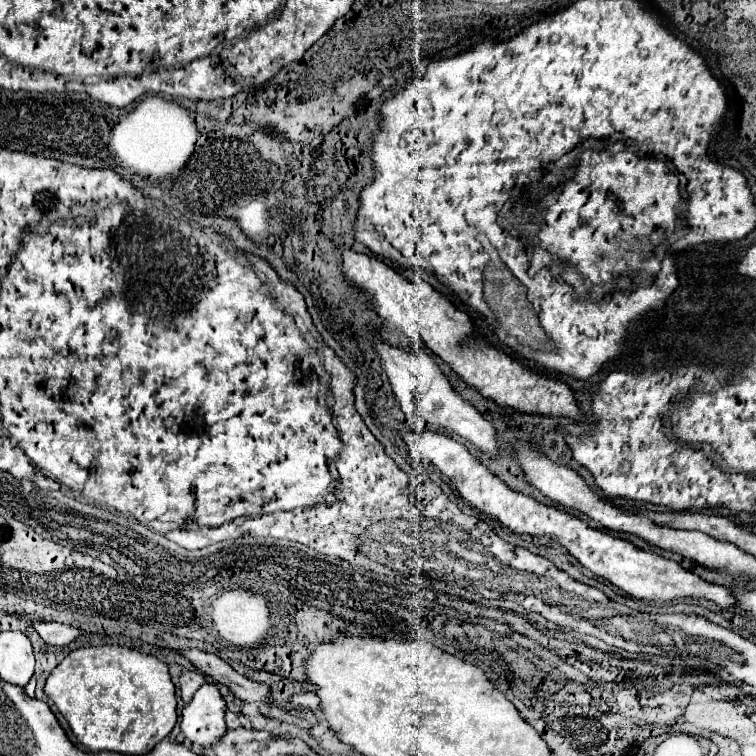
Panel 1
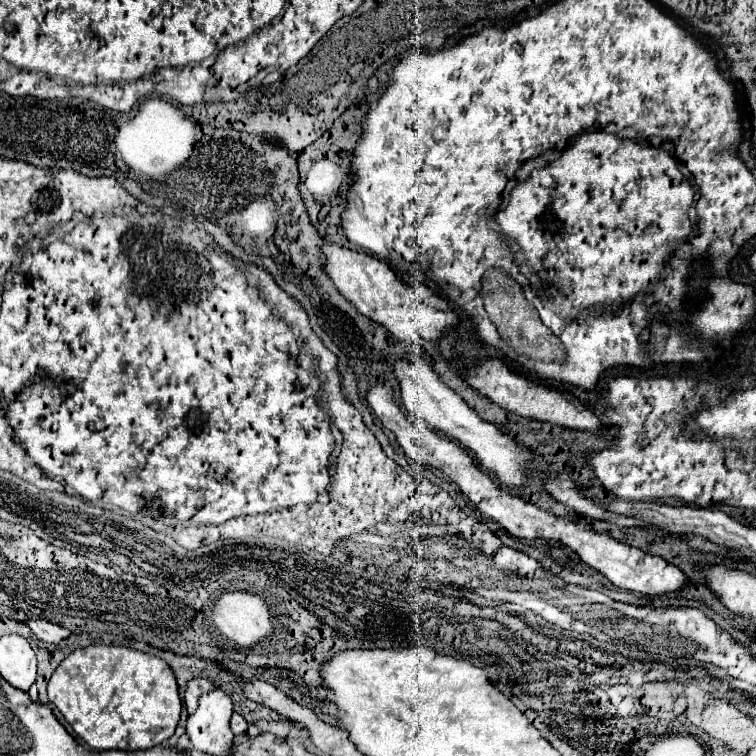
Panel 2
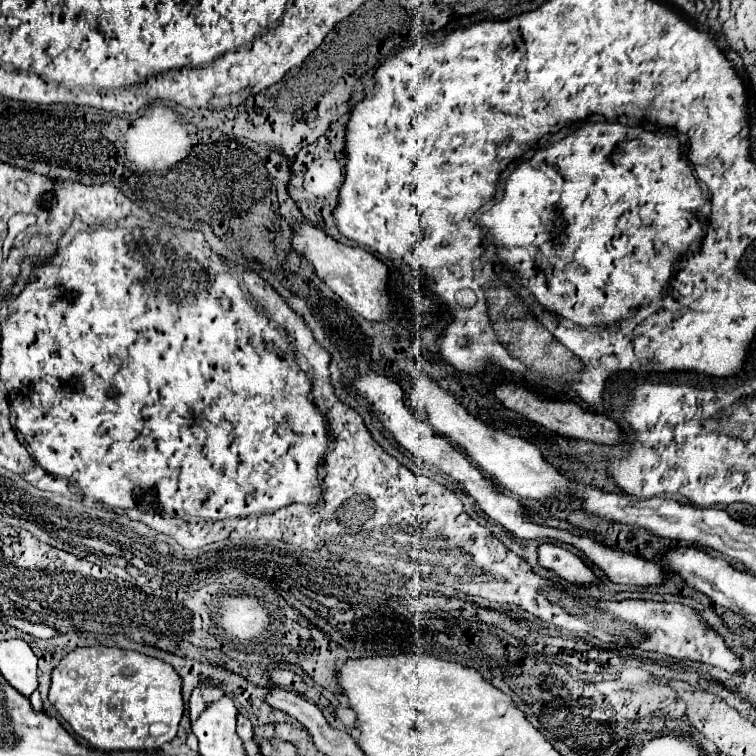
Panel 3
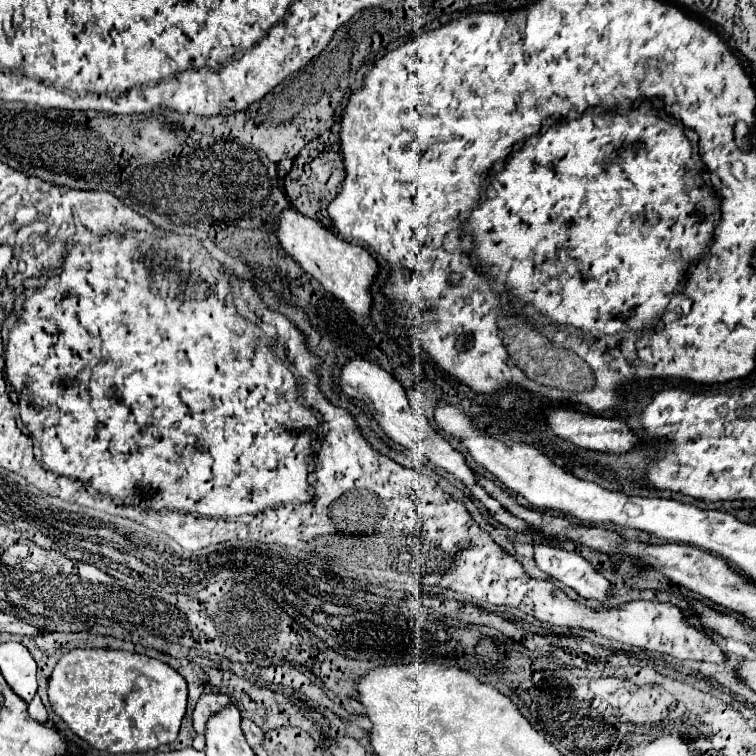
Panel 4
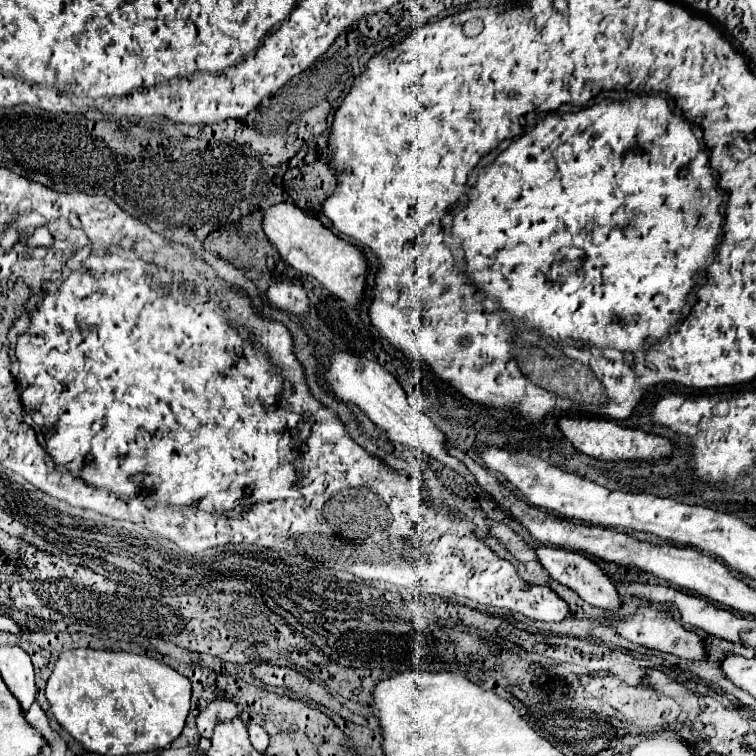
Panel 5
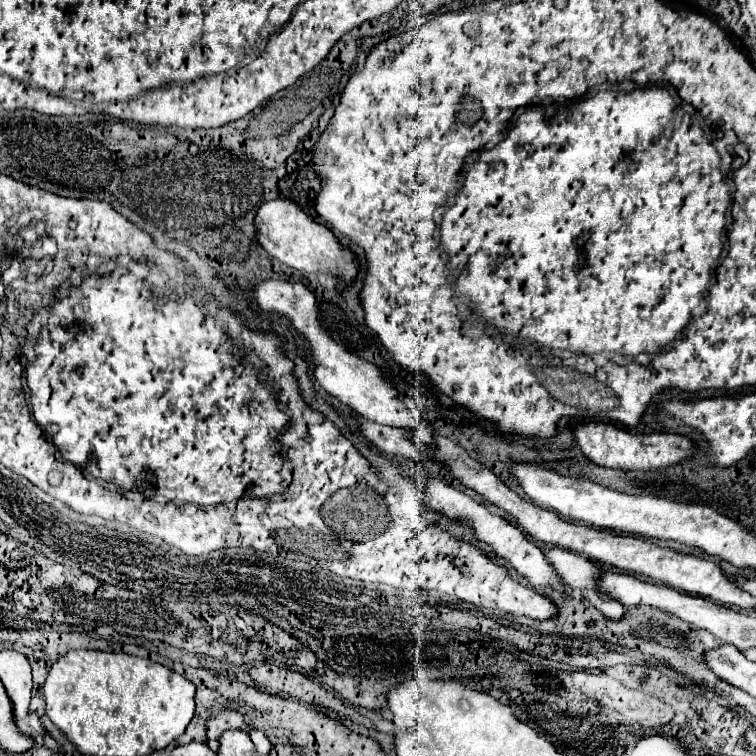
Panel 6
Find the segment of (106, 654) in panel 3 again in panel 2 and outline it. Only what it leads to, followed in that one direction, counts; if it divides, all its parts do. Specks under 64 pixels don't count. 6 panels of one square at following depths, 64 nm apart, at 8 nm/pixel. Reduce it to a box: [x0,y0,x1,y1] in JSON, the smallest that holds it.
[48,646,182,750]

